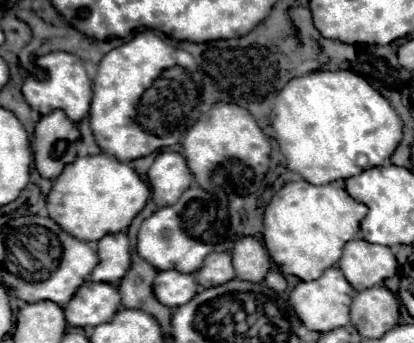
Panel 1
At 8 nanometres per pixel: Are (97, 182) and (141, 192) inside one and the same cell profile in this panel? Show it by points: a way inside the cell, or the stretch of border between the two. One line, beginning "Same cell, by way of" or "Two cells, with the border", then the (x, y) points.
Same cell, by way of (111, 189)

